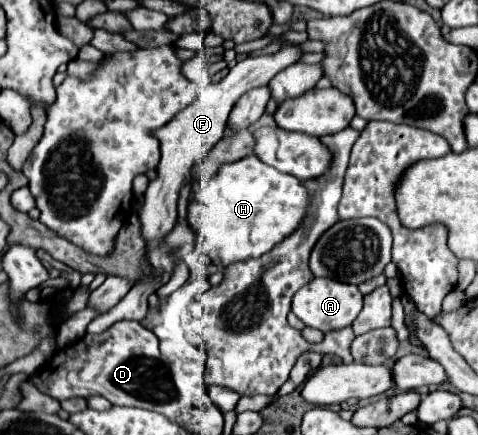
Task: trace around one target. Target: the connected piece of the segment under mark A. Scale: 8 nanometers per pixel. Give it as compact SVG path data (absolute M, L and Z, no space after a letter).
M313 278L307 286L293 296L293 314L309 328L317 328L323 334L351 326L363 308L363 294L355 284L335 282L331 278Z

